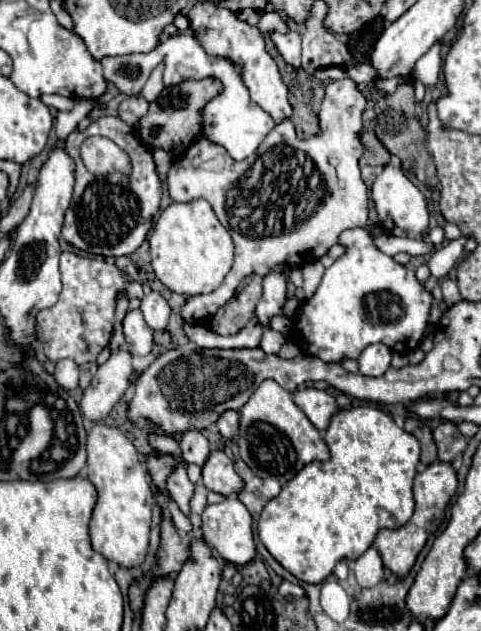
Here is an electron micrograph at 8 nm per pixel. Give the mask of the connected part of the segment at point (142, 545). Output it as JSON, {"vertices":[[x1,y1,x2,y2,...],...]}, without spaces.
{"vertices":[[93,425,87,435,87,479,99,493,89,521,93,549,121,567,139,567,149,547,153,493,137,449,117,427]]}

